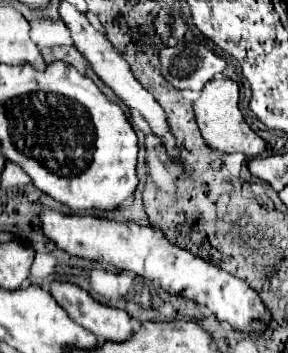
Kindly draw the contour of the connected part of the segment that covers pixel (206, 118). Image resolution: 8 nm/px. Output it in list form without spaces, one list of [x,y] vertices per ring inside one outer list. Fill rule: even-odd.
[[[226,77],[208,81],[208,85],[200,93],[200,99],[194,101],[194,113],[196,113],[200,133],[212,149],[218,149],[224,153],[240,151],[248,155],[248,159],[260,157],[266,151],[266,141],[260,135],[256,135],[250,129],[250,125],[244,121],[244,115],[240,111],[240,87],[236,81]]]

